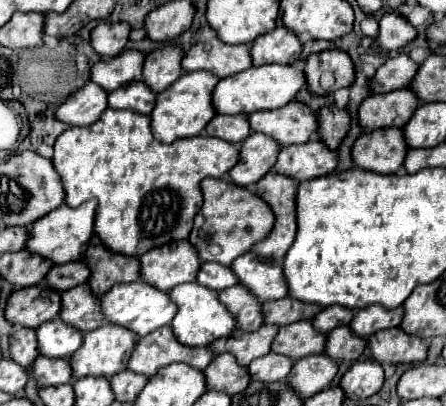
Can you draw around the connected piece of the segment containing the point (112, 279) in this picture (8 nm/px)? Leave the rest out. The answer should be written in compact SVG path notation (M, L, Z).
M96 235L90 239L82 259L90 267L88 285L96 297L100 293L106 293L116 283L132 283L140 279L138 257L110 253Z

